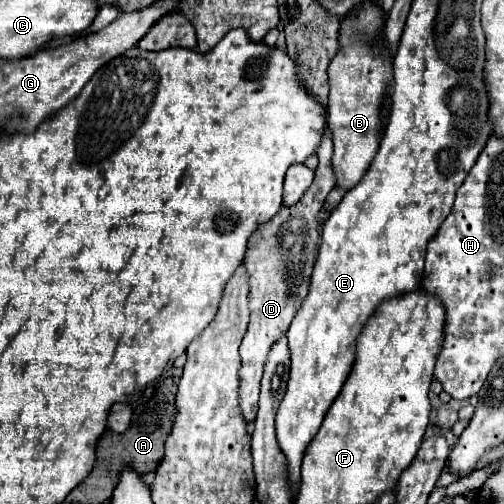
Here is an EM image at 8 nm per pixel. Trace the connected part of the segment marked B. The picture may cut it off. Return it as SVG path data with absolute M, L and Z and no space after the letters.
M364 3L338 31L340 51L328 67L330 75L330 101L328 101L328 127L334 137L334 173L336 185L352 189L366 173L374 159L382 137L380 105L384 93L392 87L392 55L382 37L384 13L374 3Z

